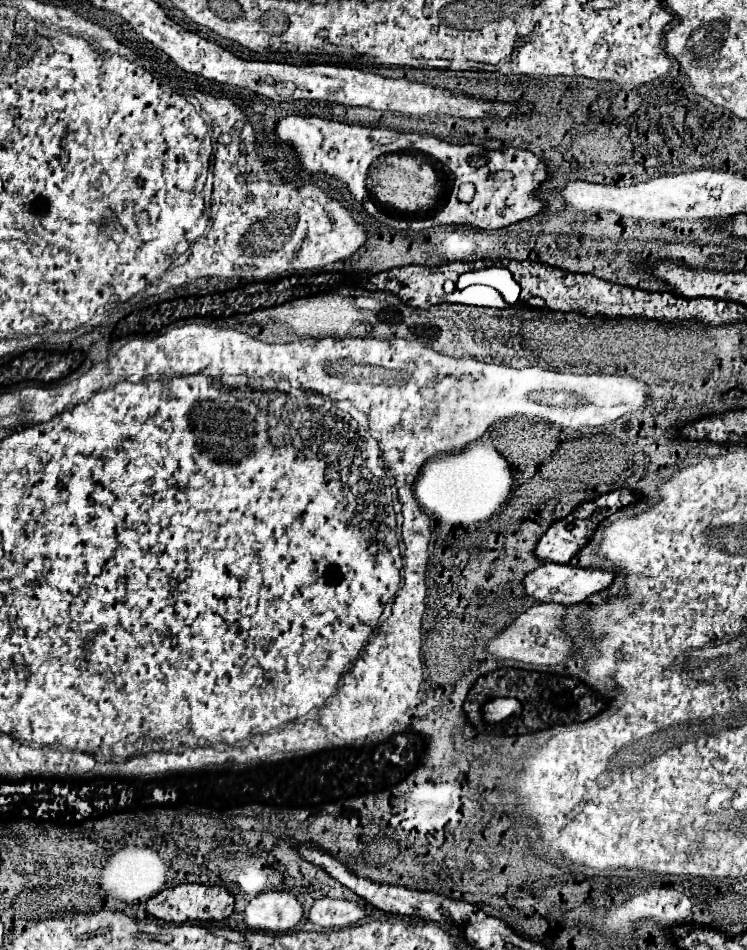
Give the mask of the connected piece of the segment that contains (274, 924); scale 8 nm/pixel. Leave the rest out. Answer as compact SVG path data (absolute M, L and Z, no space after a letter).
M282 890L260 892L246 908L246 924L256 930L286 932L302 920L304 908L294 894Z

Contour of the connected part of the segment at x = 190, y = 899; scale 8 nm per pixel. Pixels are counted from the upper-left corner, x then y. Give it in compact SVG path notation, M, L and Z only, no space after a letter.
M180 884L176 888L162 890L148 902L148 914L182 924L182 922L196 922L196 920L224 920L234 912L234 896L224 886L204 886L204 884Z

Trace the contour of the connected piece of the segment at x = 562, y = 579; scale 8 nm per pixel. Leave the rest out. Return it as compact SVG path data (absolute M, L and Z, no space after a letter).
M544 564L538 566L524 578L526 592L538 602L556 602L556 604L576 604L584 602L588 596L606 590L614 580L612 572L590 570L590 568L574 568L570 564Z

